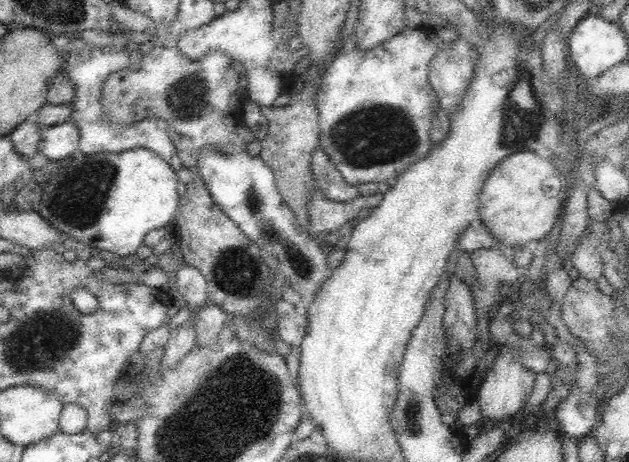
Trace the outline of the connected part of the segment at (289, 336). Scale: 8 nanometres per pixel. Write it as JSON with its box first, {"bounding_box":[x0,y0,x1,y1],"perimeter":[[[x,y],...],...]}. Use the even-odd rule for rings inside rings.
{"bounding_box":[276,299,309,346],"perimeter":[[[280,299],[276,303],[278,335],[289,346],[299,346],[307,332],[309,302],[290,303]]]}

